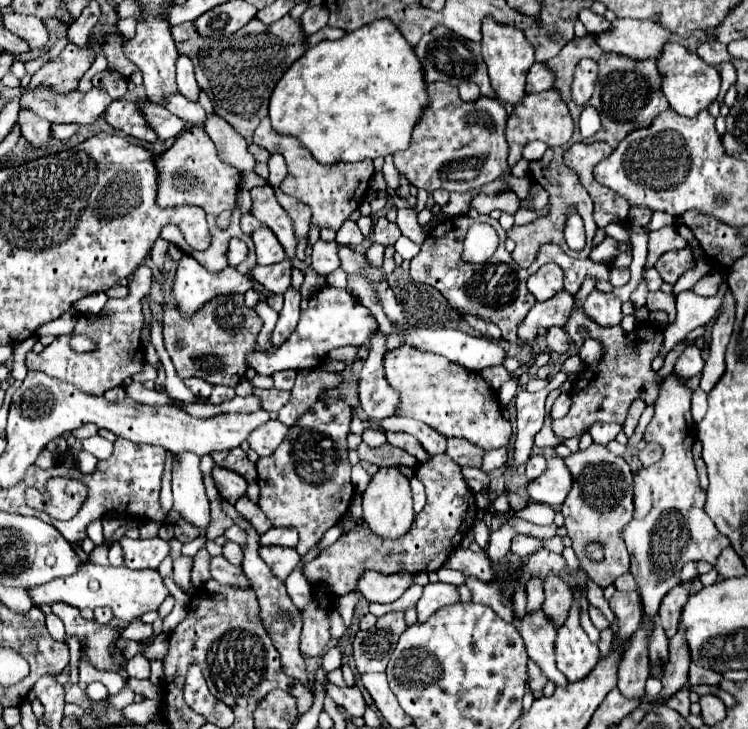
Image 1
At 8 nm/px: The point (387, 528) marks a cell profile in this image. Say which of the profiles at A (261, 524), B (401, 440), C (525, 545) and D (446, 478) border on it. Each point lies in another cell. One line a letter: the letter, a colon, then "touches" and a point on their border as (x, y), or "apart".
A: apart
B: apart
C: apart
D: touches (388, 537)

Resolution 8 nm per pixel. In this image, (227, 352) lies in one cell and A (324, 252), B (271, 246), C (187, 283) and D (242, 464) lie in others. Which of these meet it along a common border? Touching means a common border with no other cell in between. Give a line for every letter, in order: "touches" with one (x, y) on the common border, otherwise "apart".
A: apart
B: apart
C: touches (204, 305)
D: apart

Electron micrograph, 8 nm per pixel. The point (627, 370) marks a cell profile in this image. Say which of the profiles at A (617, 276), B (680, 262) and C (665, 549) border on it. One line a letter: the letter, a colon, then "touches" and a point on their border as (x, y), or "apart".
A: apart
B: apart
C: touches (657, 394)

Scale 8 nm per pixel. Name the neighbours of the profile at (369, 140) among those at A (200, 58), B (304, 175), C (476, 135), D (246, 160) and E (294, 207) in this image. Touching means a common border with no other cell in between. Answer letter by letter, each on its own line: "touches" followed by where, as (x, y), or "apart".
A: touches (282, 77)
B: touches (309, 149)
C: touches (418, 121)
D: apart
E: apart

